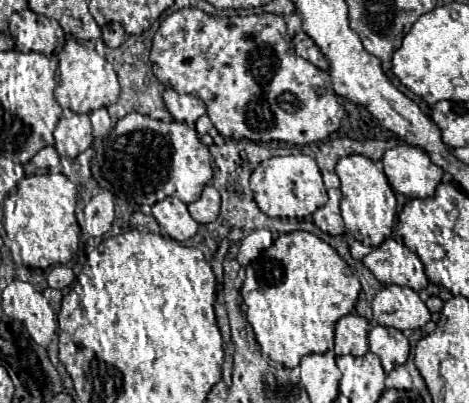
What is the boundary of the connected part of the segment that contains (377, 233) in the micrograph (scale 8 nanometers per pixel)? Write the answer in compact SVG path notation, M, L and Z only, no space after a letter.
M351 154L337 162L335 172L341 180L341 216L345 230L359 242L367 246L379 246L385 238L391 236L391 230L397 216L396 194L387 180L387 176L375 166L373 160Z

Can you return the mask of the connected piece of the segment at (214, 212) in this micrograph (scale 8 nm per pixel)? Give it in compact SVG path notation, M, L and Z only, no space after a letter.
M205 186L199 200L189 204L191 216L199 224L209 224L219 216L219 192L213 186Z

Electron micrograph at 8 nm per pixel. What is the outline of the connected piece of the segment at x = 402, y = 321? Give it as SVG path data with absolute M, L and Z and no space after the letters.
M383 286L373 298L373 320L387 328L415 330L431 320L431 312L419 294L407 286Z

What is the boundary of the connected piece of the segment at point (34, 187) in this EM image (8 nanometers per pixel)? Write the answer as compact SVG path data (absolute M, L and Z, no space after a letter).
M41 174L41 176L25 176L17 188L5 198L3 202L3 226L5 229L7 246L15 265L45 270L53 264L65 264L73 258L79 246L79 224L75 218L77 206L77 184L73 184L65 174Z

